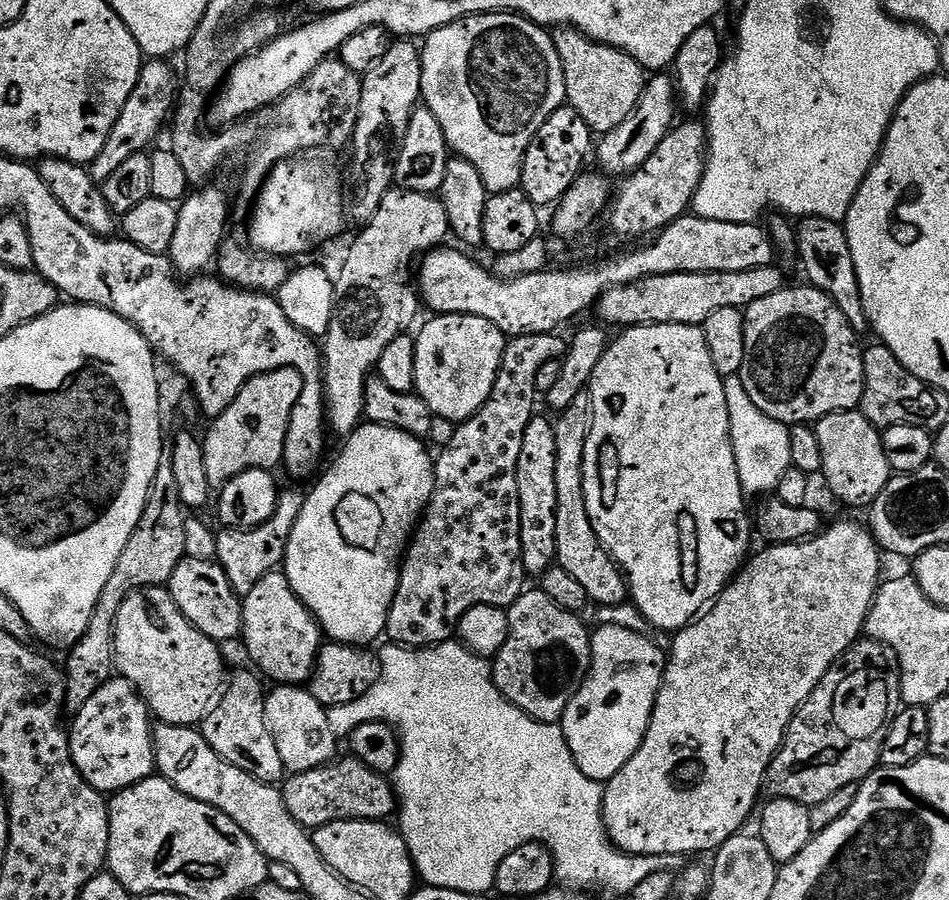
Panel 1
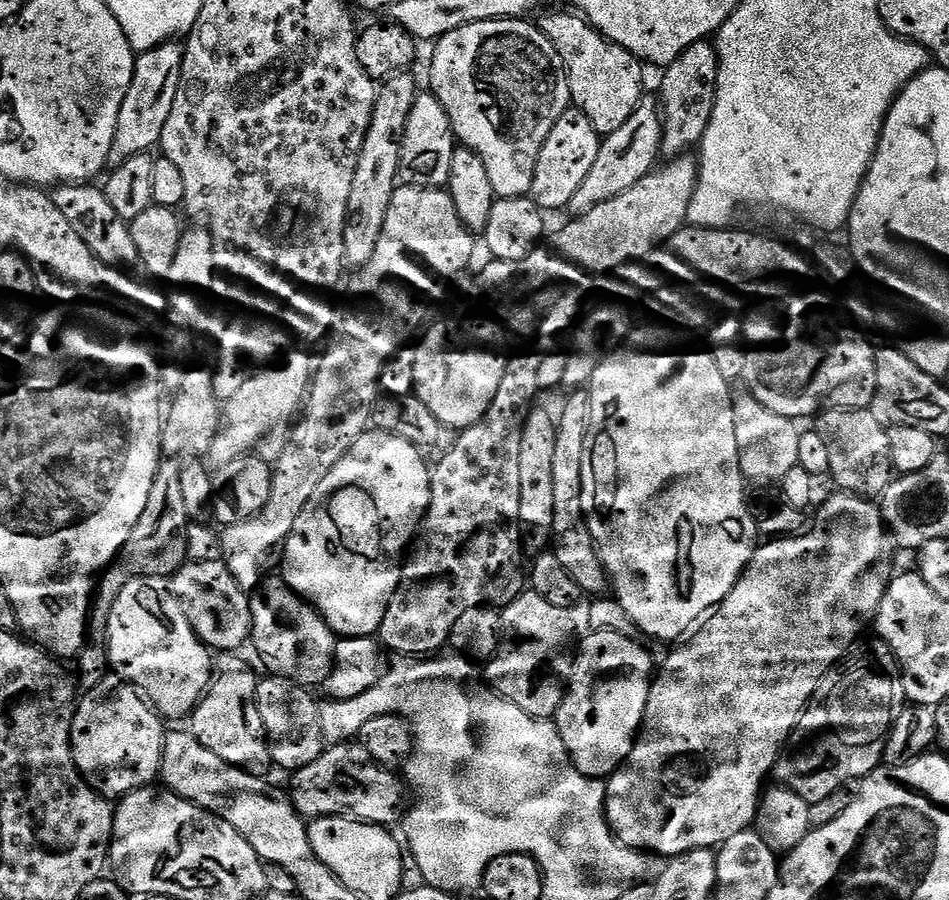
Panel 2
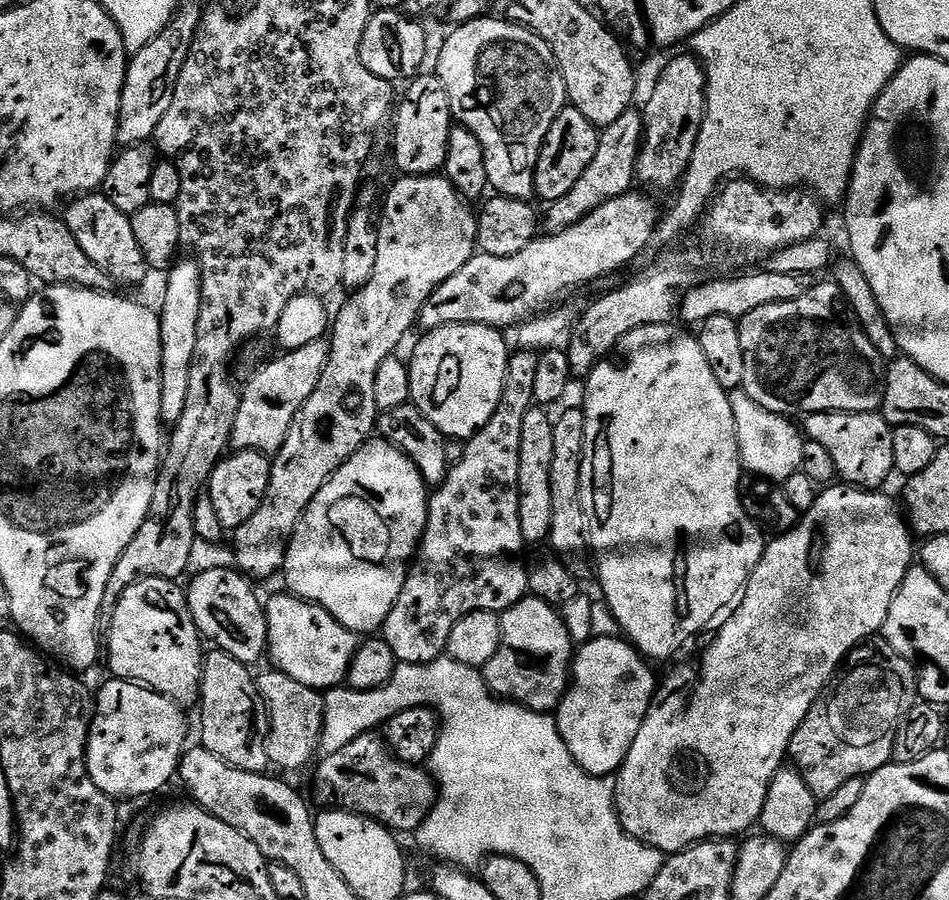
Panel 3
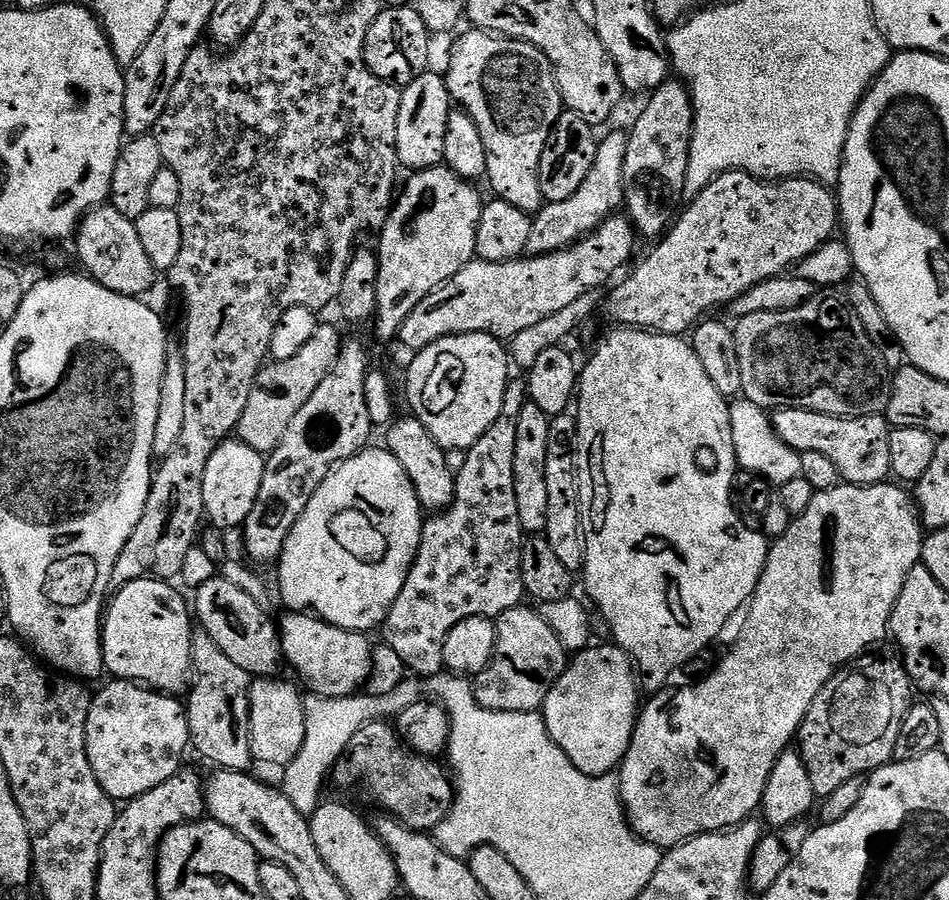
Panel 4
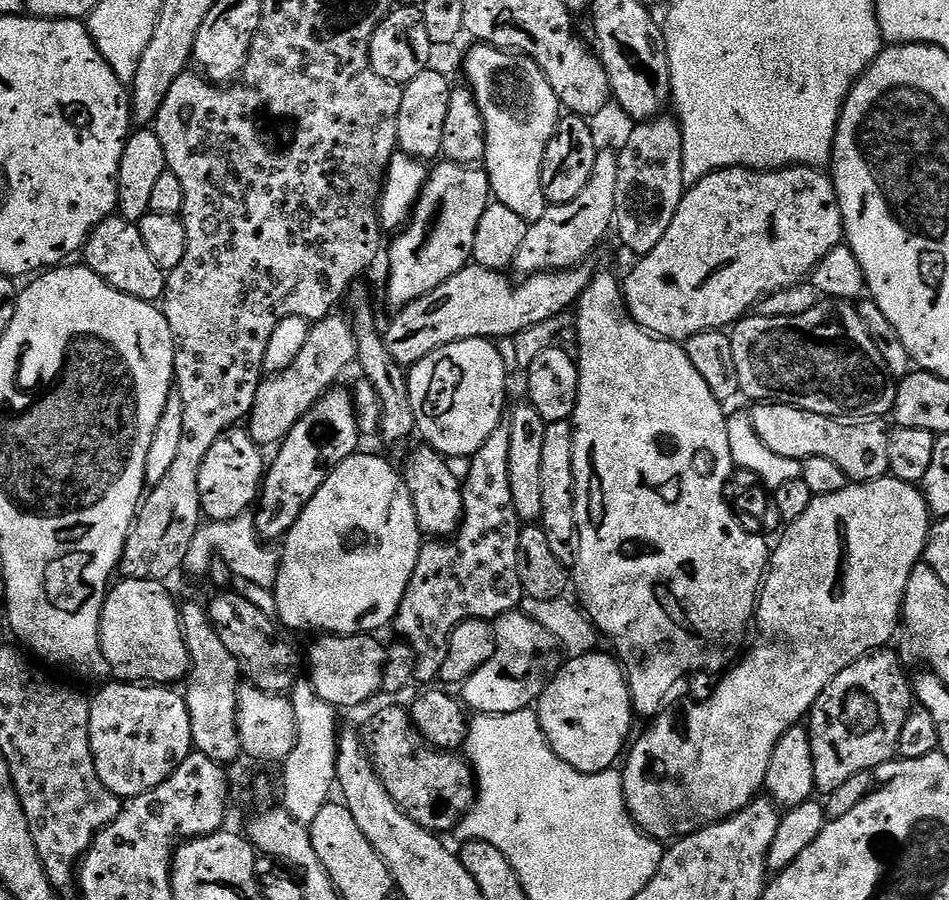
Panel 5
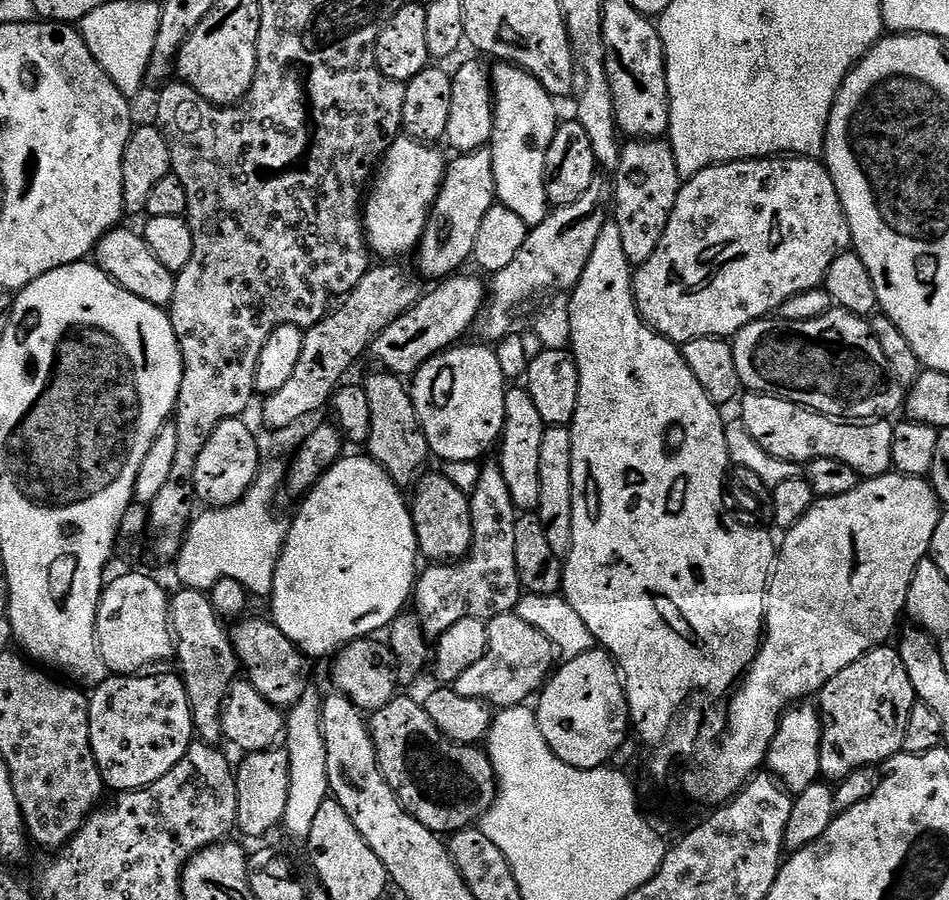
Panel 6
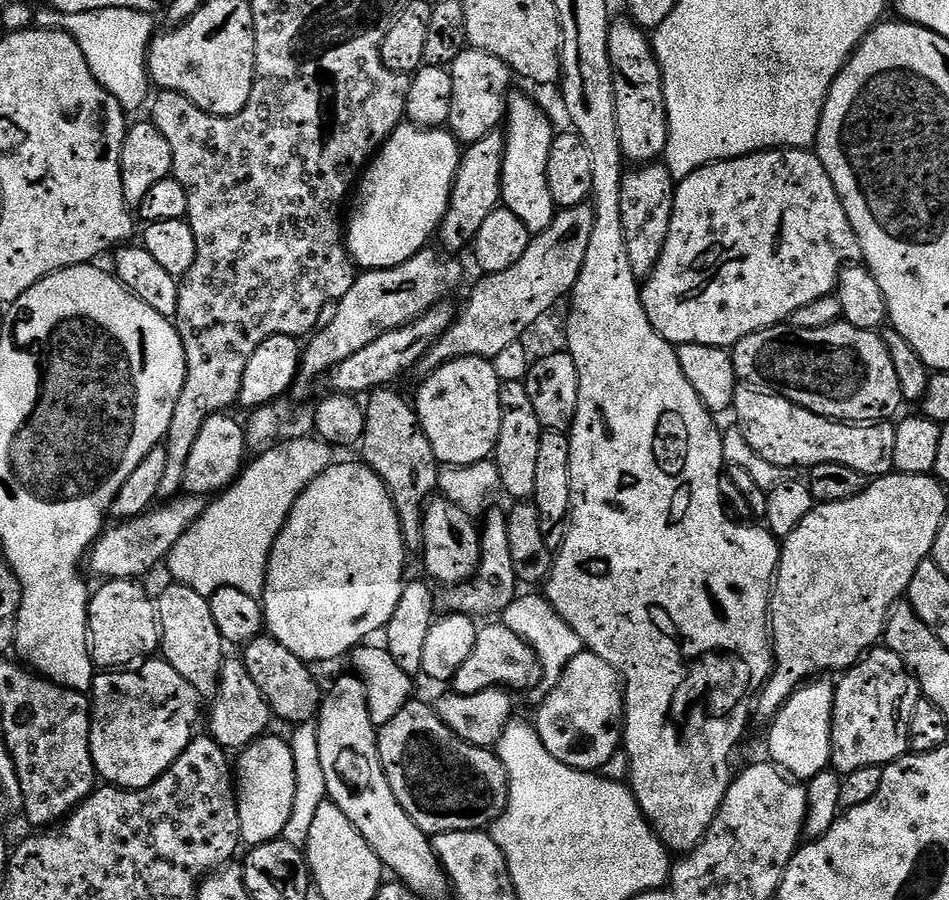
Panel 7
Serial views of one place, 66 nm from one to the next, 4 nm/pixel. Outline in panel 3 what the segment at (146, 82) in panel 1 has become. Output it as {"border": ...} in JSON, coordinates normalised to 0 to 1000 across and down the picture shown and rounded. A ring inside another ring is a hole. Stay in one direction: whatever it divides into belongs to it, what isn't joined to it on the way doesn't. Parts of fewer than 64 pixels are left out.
{"border":[[[191,3],[185,19],[175,29],[175,33],[171,33],[166,42],[150,51],[150,56],[142,58],[136,66],[122,146],[123,161],[154,160],[163,152],[166,136],[171,136],[175,122],[179,122],[183,96],[188,96],[188,82],[196,69],[196,60],[200,60],[200,51],[207,41],[212,17],[212,6]]]}

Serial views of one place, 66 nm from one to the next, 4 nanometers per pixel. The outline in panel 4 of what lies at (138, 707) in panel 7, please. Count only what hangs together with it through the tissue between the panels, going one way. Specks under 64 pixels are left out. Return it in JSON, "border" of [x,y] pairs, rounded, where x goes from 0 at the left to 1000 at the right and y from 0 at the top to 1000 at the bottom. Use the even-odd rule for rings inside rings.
{"border":[[[119,754],[118,760],[114,760],[104,770],[103,768],[97,774],[97,783],[95,784],[95,793],[93,794],[93,801],[91,802],[91,838],[93,839],[93,846],[95,851],[99,856],[99,860],[103,864],[103,869],[107,873],[107,878],[112,878],[112,882],[118,886],[123,891],[134,891],[142,887],[142,884],[149,884],[154,882],[158,878],[162,878],[162,873],[171,873],[171,869],[175,869],[179,863],[185,861],[192,852],[192,846],[190,843],[194,840],[194,834],[199,834],[200,819],[198,816],[198,792],[195,783],[190,782],[184,772],[174,771],[165,769],[155,762],[149,762],[138,756],[124,756]]]}

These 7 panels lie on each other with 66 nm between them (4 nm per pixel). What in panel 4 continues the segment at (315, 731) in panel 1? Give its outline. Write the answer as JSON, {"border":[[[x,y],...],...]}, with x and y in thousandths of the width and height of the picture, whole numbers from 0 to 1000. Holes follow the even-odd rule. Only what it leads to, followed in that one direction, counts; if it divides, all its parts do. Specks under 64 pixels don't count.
{"border":[[[296,753],[267,754],[263,776],[263,829],[267,846],[278,849],[295,849],[301,851],[314,842],[314,833],[318,833],[318,820],[327,817],[327,791],[322,778],[308,760]]]}

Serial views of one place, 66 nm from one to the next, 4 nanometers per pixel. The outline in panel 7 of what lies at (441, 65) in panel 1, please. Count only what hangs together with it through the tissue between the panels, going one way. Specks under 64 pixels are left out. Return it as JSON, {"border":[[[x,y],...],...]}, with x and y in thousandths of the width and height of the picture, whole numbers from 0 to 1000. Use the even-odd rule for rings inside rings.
{"border":[[[541,106],[535,112],[533,126],[533,154],[531,158],[531,176],[529,189],[529,202],[527,203],[527,216],[530,230],[536,231],[554,251],[558,259],[570,258],[580,251],[588,234],[586,226],[580,220],[580,207],[575,202],[575,184],[580,180],[580,162],[584,154],[582,138],[573,130],[573,124],[556,107]]]}

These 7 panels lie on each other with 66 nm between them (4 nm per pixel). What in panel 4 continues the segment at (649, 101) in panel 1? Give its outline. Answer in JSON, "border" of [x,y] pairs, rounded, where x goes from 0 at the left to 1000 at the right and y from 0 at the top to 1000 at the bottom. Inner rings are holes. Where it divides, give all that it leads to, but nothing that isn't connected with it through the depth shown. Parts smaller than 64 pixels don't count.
{"border":[[[645,147],[628,161],[626,184],[622,184],[622,193],[617,193],[613,207],[596,224],[574,226],[569,234],[561,240],[558,251],[558,269],[554,269],[554,281],[558,284],[570,284],[600,276],[610,267],[621,262],[634,247],[654,234],[658,224],[658,199],[655,184],[660,184],[660,162],[662,147]]]}

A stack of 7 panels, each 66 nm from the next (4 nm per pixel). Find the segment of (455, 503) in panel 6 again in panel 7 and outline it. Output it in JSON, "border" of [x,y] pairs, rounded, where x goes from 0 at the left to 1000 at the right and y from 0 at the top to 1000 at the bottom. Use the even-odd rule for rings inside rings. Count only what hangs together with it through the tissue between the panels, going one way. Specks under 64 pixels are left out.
{"border":[[[456,553],[451,557],[451,563],[447,566],[445,598],[447,631],[460,650],[464,648],[464,651],[475,651],[496,644],[506,627],[506,587],[501,572],[493,570],[477,557]]]}

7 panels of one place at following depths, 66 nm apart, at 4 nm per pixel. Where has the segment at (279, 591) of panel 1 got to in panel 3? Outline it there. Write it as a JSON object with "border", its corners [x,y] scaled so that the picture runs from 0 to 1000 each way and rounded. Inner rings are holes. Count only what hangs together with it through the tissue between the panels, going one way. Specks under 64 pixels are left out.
{"border":[[[287,662],[278,671],[279,696],[282,697],[281,732],[287,732],[286,741],[292,747],[310,753],[310,758],[318,758],[318,762],[341,771],[351,764],[357,764],[367,754],[367,741],[377,719],[376,703],[357,693],[345,678],[334,671],[326,671],[314,662]]]}

